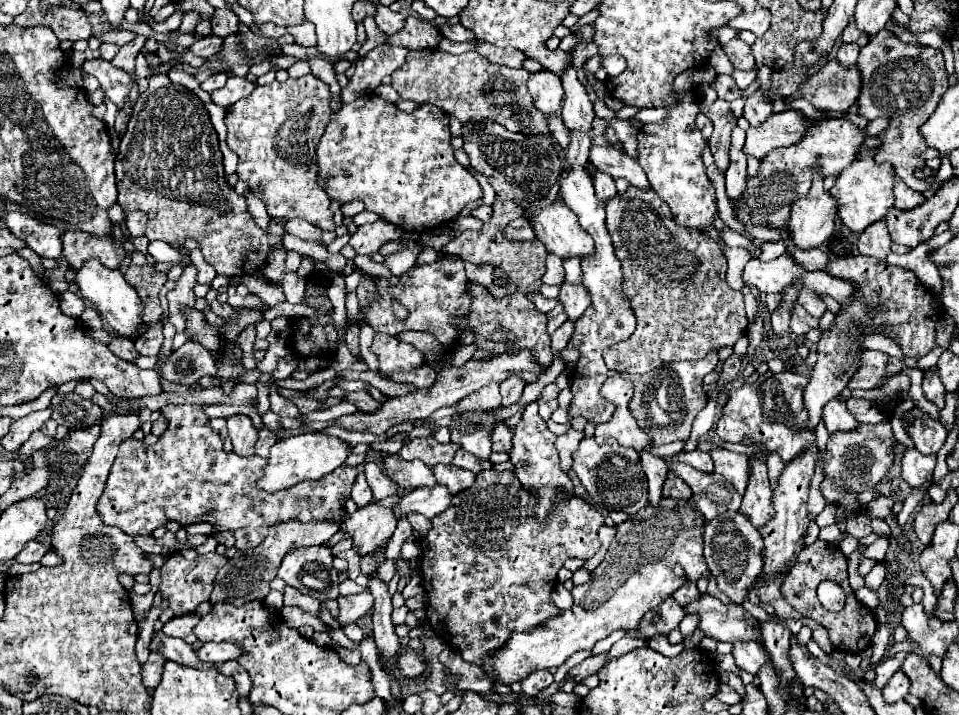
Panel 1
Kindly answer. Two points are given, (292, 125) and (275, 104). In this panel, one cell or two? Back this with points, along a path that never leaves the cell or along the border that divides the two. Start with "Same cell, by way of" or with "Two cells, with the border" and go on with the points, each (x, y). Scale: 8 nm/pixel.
Same cell, by way of (289, 110)

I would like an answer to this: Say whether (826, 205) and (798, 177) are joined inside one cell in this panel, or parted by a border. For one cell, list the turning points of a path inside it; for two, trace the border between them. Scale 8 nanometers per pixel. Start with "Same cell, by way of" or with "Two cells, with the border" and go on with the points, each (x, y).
Two cells, with the border (787, 226), (794, 201), (808, 193), (812, 179), (817, 172), (821, 172), (825, 176)

